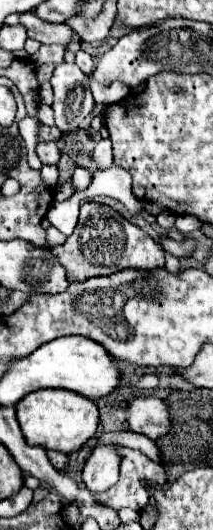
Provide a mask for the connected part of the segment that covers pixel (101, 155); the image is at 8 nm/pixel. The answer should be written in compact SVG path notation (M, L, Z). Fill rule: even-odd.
M109 138L101 139L94 151L93 158L102 170L108 169L113 163L112 143Z

